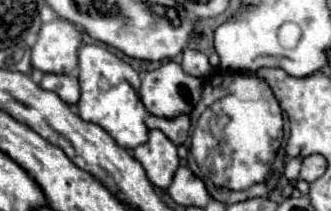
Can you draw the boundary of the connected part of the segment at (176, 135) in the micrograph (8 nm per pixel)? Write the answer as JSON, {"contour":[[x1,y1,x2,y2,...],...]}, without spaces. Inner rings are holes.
{"contour":[[182,113,182,115,176,115,172,119,148,115,146,127,148,129,160,129,174,145,182,145,188,137,188,131,190,131,190,115]]}

